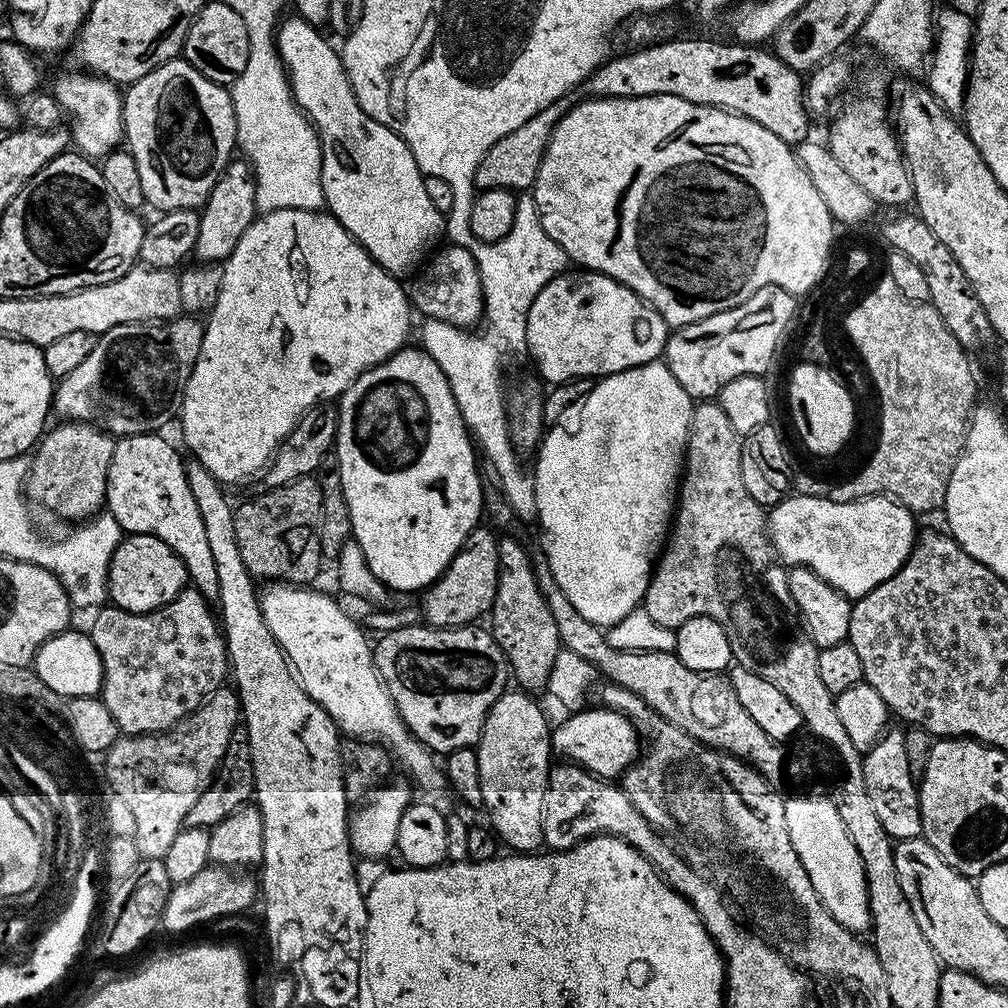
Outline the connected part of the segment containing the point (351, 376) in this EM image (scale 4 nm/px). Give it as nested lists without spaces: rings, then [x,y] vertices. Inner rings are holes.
[[[287,208],[286,210],[274,210],[273,212],[265,212],[257,215],[252,224],[246,230],[246,234],[242,234],[242,238],[238,238],[238,246],[234,246],[234,250],[228,256],[228,259],[223,261],[224,273],[222,274],[222,290],[218,290],[218,298],[216,304],[212,307],[212,311],[207,313],[206,321],[203,325],[204,337],[202,338],[202,346],[198,354],[198,362],[194,362],[194,370],[190,374],[190,378],[186,382],[186,390],[184,391],[184,400],[180,404],[178,413],[178,425],[184,431],[184,440],[188,443],[188,448],[192,451],[191,455],[199,460],[202,466],[206,466],[206,470],[210,470],[210,474],[214,474],[214,478],[219,480],[221,485],[229,486],[228,484],[236,484],[239,480],[244,480],[247,476],[252,476],[256,471],[259,473],[275,456],[280,443],[296,429],[297,422],[302,419],[306,413],[315,408],[318,404],[335,401],[344,391],[353,384],[360,375],[366,370],[370,370],[374,366],[378,366],[384,360],[389,360],[394,353],[399,352],[401,348],[409,343],[408,331],[412,328],[412,316],[414,317],[414,309],[410,303],[409,293],[406,291],[397,277],[391,276],[385,268],[378,262],[374,262],[374,258],[363,248],[362,245],[348,233],[342,225],[334,219],[327,211],[324,210],[302,210],[301,208]]]

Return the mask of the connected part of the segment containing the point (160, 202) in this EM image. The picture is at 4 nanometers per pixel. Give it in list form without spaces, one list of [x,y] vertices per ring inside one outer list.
[[[177,58],[166,61],[162,66],[150,70],[150,74],[146,74],[142,78],[138,78],[133,84],[127,85],[122,99],[124,101],[124,140],[126,141],[127,151],[131,152],[134,162],[138,166],[138,179],[142,181],[142,194],[145,201],[149,205],[153,204],[154,207],[160,208],[159,211],[161,213],[182,211],[184,209],[203,209],[204,204],[208,200],[210,190],[214,190],[214,186],[224,174],[225,166],[233,159],[234,153],[238,148],[236,115],[234,114],[234,106],[232,105],[231,91],[225,85],[215,84],[213,80],[206,78],[193,64],[188,63],[187,60]]]

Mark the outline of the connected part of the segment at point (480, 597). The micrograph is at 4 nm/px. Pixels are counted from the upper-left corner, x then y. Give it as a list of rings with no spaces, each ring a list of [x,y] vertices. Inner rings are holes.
[[[477,526],[473,528],[460,553],[448,563],[448,569],[429,588],[423,589],[422,595],[419,597],[421,600],[418,600],[418,607],[421,617],[431,627],[463,628],[472,626],[479,621],[476,620],[479,616],[487,617],[491,613],[496,591],[498,590],[498,574],[500,573],[500,567],[498,566],[498,536],[491,527],[488,527],[489,529],[484,527]]]

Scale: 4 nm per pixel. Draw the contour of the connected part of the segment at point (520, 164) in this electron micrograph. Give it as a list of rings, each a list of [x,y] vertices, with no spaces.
[[[553,99],[546,106],[546,110],[534,114],[534,118],[530,118],[530,122],[522,122],[522,126],[518,126],[518,130],[514,130],[514,134],[506,134],[506,138],[494,142],[494,146],[490,146],[490,150],[486,150],[486,158],[482,158],[482,162],[478,162],[477,189],[531,189],[532,185],[536,183],[536,175],[540,169],[546,146],[552,137],[554,126],[567,114],[569,107],[569,101]]]

